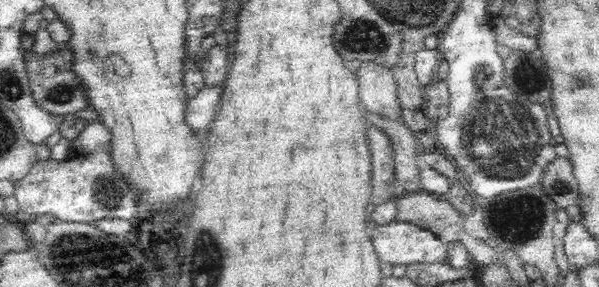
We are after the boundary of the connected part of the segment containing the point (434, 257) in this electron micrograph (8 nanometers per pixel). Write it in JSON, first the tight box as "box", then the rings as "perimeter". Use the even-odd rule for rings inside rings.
{"box":[373,221,447,266],"perimeter":[[[390,221],[387,224],[377,225],[373,230],[373,247],[379,263],[392,266],[409,266],[411,264],[447,263],[447,246],[435,233],[429,232],[417,224],[405,221]]]}

